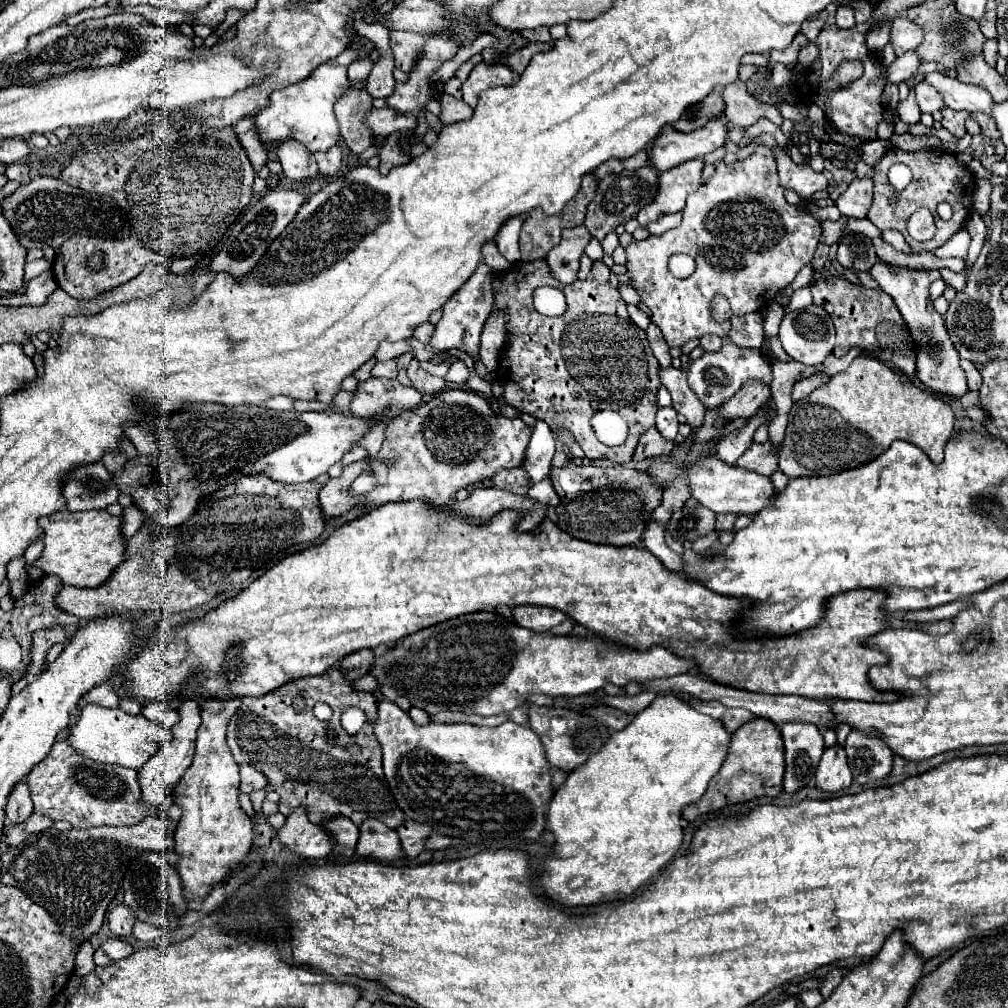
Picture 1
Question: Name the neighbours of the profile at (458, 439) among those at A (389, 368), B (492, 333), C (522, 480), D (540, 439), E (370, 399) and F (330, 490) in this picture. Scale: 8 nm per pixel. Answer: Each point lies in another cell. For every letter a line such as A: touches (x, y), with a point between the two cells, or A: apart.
A: apart
B: apart
C: touches (505, 469)
D: touches (527, 446)
E: touches (410, 409)
F: touches (355, 478)

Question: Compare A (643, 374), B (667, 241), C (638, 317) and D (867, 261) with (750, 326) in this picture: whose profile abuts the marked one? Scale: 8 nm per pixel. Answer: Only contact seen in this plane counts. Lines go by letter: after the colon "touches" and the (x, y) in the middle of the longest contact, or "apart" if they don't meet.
A: apart
B: touches (746, 313)
C: apart
D: apart

